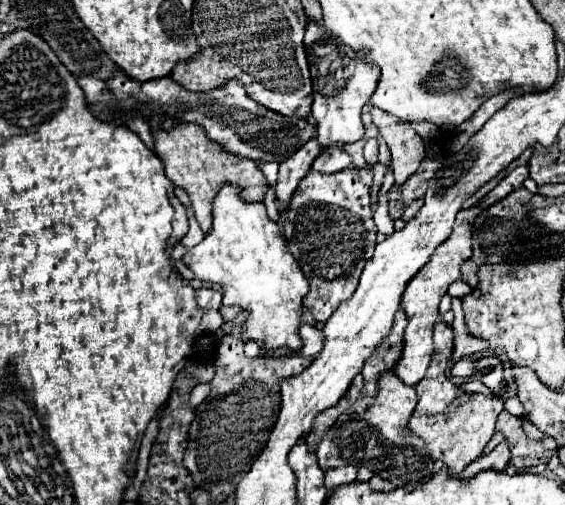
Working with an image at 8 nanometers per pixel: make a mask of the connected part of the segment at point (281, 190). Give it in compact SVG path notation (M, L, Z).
M311 138L303 148L299 148L291 158L279 164L279 178L275 184L275 196L277 202L283 204L285 208L289 206L299 182L305 178L309 172L309 166L313 164L313 158L321 152L323 148L317 146L317 140Z

